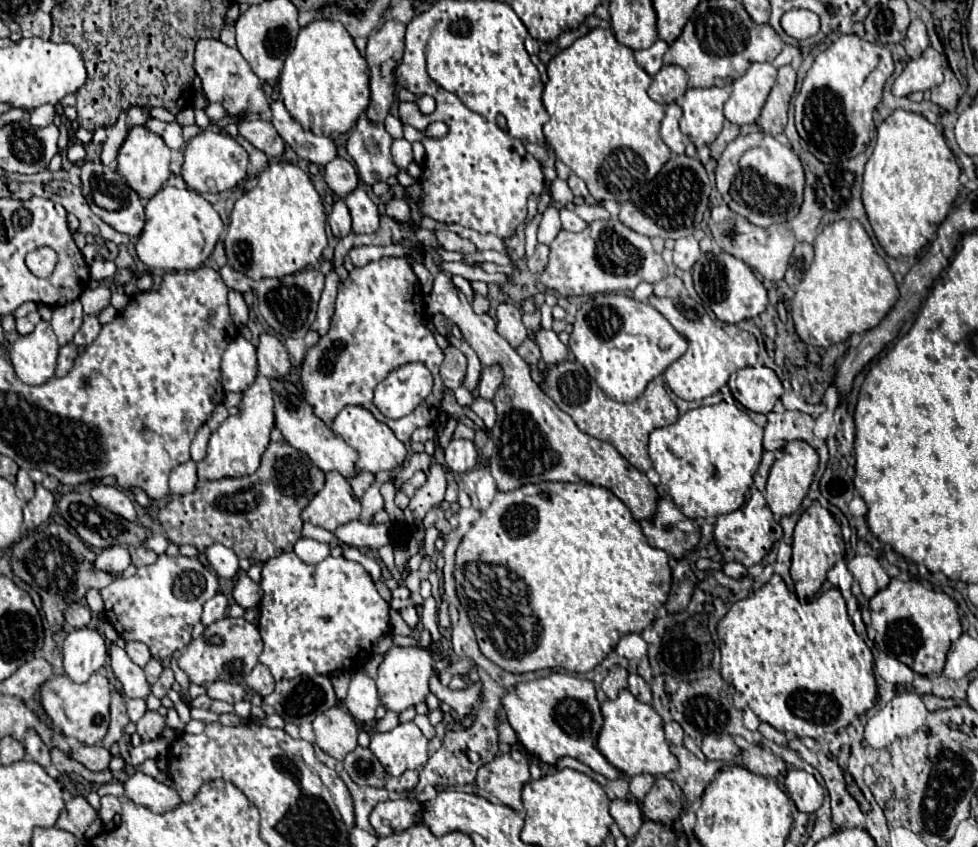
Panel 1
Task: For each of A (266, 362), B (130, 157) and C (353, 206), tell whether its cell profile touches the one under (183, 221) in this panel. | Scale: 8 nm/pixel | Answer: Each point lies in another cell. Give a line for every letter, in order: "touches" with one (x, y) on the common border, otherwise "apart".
A: apart
B: touches (159, 190)
C: apart

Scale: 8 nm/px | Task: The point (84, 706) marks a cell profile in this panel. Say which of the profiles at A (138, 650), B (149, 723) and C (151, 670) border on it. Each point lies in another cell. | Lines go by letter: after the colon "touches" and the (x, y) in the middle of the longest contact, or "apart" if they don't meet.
A: apart
B: apart
C: apart

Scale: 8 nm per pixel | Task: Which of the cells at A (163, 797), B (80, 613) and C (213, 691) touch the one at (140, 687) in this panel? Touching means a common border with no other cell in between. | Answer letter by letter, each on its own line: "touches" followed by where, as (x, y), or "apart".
A: apart
B: apart
C: apart

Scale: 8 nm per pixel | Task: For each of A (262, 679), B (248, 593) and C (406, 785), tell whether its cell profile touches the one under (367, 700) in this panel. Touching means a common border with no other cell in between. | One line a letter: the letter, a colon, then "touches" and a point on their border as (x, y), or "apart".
A: apart
B: apart
C: apart

